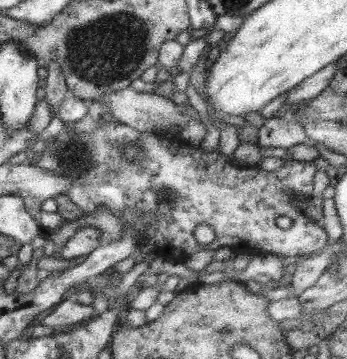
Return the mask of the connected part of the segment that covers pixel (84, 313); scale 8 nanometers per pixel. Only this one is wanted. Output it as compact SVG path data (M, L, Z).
M66 296L54 307L47 316L45 316L40 324L55 328L57 326L65 325L69 329L70 327L76 327L81 324L90 322L95 318L92 306L82 306L72 296Z

